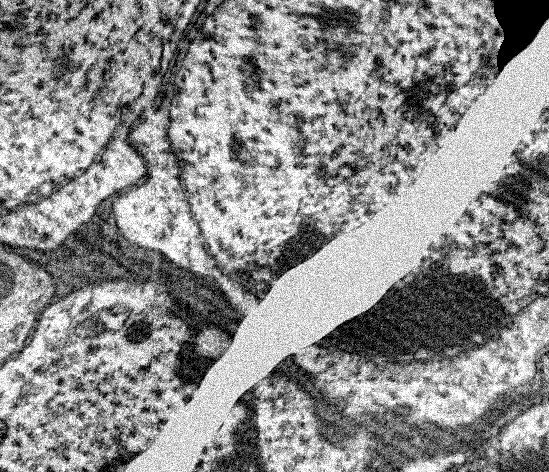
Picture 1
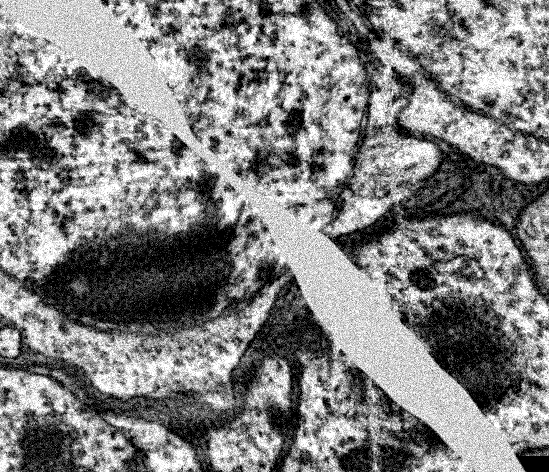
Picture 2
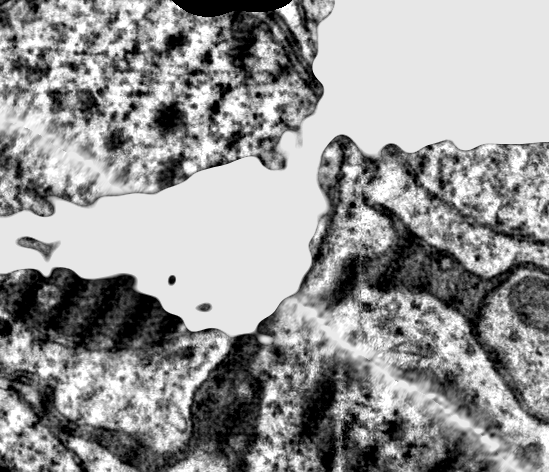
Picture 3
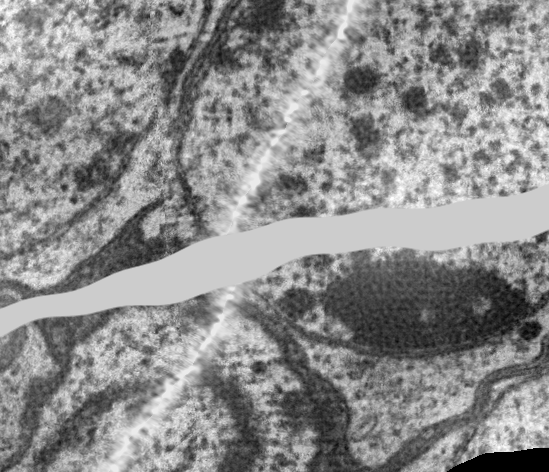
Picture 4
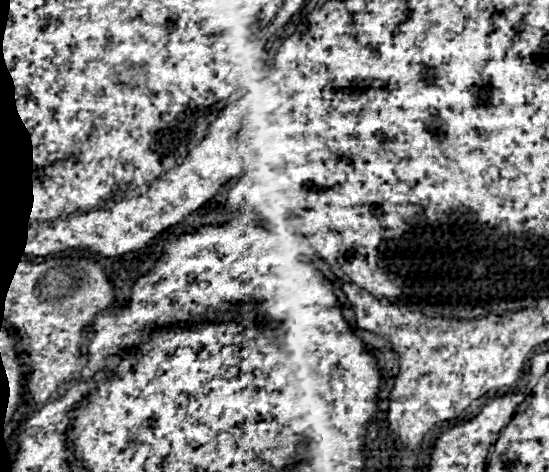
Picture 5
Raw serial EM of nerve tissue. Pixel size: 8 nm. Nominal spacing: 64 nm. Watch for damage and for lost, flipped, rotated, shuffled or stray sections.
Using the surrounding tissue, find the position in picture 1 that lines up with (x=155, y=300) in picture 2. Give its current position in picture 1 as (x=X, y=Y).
(x=403, y=331)

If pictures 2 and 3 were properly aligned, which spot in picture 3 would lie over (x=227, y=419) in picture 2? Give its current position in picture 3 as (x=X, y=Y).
(x=179, y=449)

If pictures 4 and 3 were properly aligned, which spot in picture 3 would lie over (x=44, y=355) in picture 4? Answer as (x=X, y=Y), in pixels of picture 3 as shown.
(x=495, y=318)

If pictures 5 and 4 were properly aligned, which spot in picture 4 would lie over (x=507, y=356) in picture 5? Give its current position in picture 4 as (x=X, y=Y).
(x=459, y=386)

